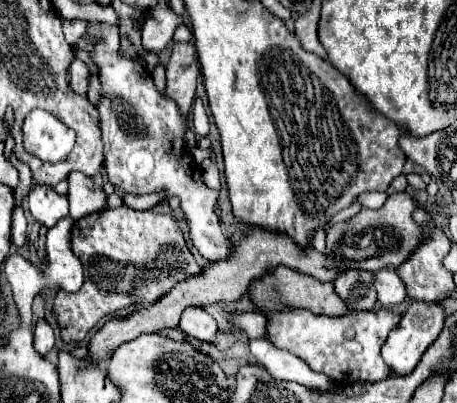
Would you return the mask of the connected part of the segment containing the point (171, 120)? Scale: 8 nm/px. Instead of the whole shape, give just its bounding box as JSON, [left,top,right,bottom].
[86,25,232,263]

